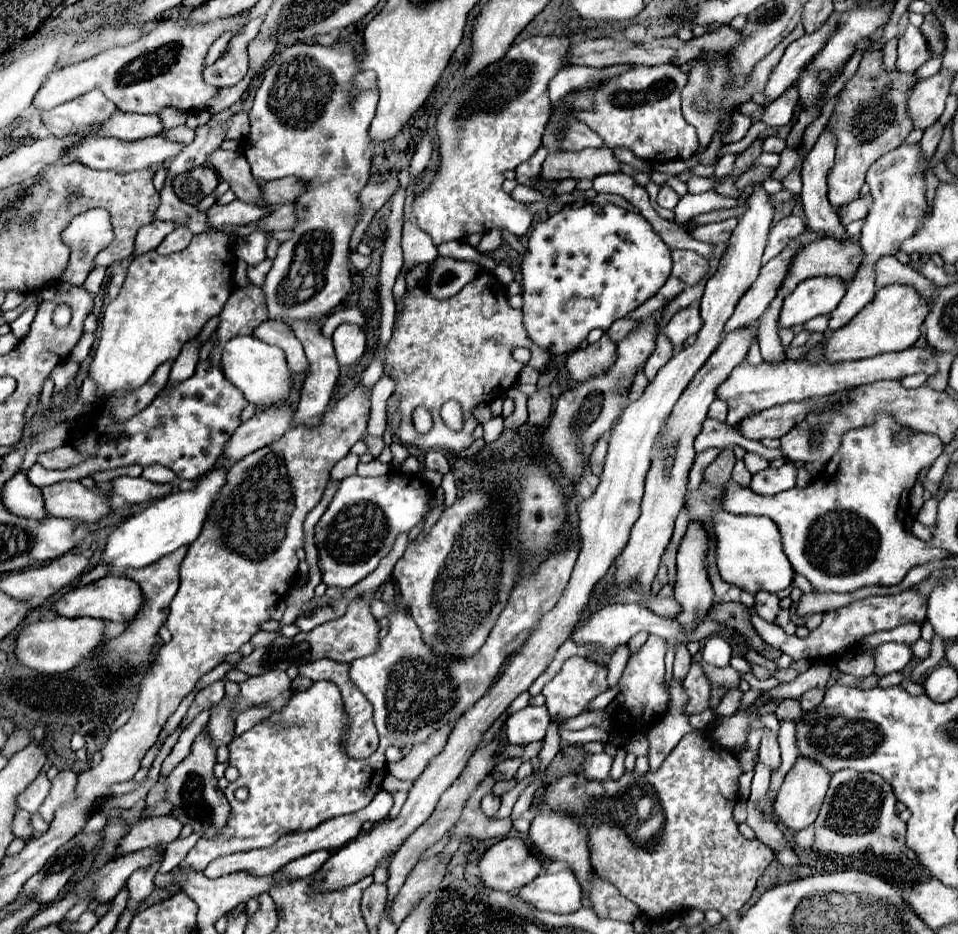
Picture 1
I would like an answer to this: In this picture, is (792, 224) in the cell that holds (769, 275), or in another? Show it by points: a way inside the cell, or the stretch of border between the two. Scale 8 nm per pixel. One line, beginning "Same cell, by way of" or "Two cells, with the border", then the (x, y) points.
Two cells, with the border (761, 265), (768, 264), (772, 258), (778, 256), (786, 246), (789, 246), (791, 241), (799, 238), (807, 229)

